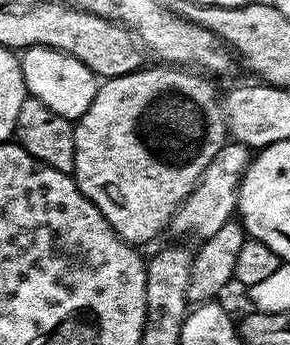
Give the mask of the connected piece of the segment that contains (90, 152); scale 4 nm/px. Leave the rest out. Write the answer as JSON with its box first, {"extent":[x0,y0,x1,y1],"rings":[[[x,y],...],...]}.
{"extent":[74,66,226,246],"rings":[[[141,66],[135,72],[107,77],[97,87],[90,110],[75,121],[74,179],[82,194],[102,210],[106,222],[126,243],[141,246],[169,227],[169,220],[180,208],[202,170],[210,166],[214,154],[226,142],[221,97],[207,75],[175,66]]]}

